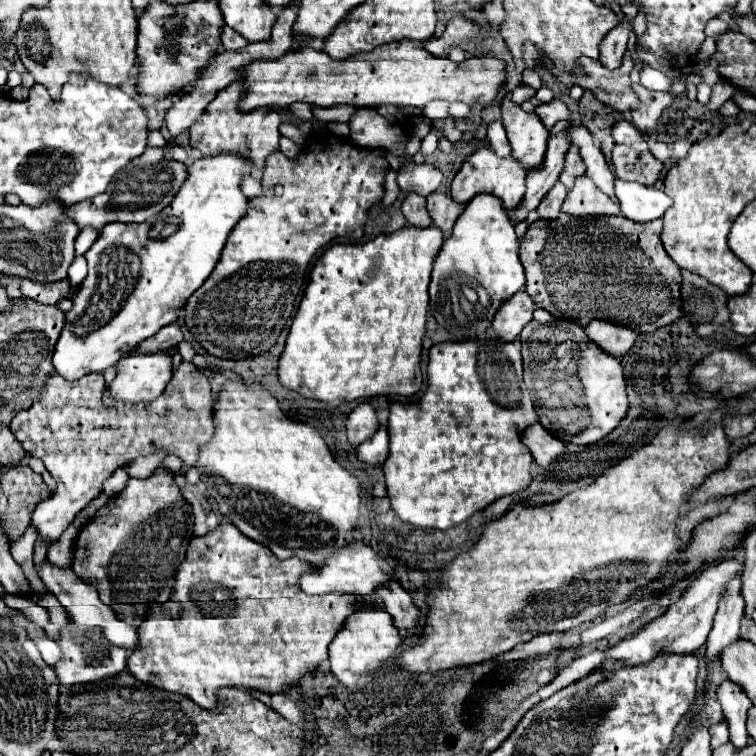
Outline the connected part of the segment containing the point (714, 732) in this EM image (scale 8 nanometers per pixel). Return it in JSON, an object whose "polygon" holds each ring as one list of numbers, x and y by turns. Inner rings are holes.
{"polygon":[[721,720,721,722,713,724,713,726,709,728,709,732,711,732,711,746,713,746,713,748,717,748,717,746,721,746,721,744,729,742,729,730,727,730,727,720]]}

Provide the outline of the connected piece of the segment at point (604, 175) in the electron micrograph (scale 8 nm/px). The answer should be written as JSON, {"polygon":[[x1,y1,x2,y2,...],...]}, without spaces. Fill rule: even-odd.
{"polygon":[[569,126,569,132,571,132,571,142,579,146,581,150,581,158,587,166,587,176,607,194,611,196,613,200,615,198,615,190,613,190,613,182,615,182,615,176,613,172,609,170,607,162,605,162,605,156,597,144,597,140,589,134,587,128,583,126]]}

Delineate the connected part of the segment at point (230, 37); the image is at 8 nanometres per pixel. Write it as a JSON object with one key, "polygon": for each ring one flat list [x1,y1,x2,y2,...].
{"polygon":[[229,26,223,28,223,48,225,50,237,50,237,48,243,48,245,44,247,44,247,40,241,34,237,34]]}

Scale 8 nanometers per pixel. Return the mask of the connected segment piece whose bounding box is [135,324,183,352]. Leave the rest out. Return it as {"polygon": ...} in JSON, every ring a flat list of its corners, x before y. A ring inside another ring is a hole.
{"polygon":[[169,324,165,328,161,328,155,336,147,338,139,348,135,348,135,352,159,352,159,350,171,350,173,346,177,346,183,340,183,332,177,324]]}

